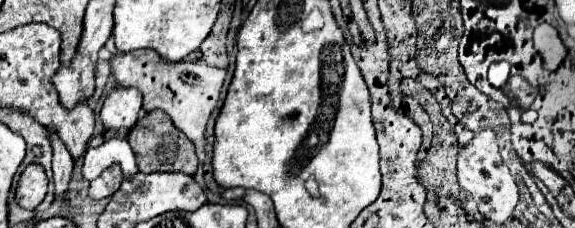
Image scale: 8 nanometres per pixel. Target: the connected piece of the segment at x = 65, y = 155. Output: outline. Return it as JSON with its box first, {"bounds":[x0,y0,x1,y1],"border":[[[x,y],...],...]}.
{"bounds":[47,129,73,201],"border":[[[47,129],[51,147],[53,147],[53,179],[55,179],[55,195],[57,199],[65,201],[67,195],[67,185],[71,181],[71,171],[73,171],[73,159],[71,153],[67,151],[65,143],[59,139],[55,129]]]}

